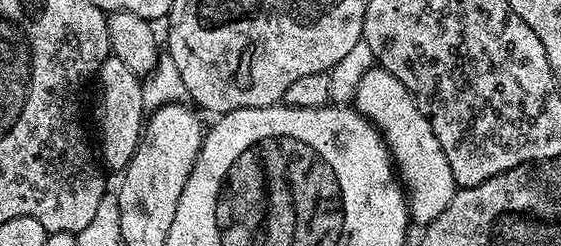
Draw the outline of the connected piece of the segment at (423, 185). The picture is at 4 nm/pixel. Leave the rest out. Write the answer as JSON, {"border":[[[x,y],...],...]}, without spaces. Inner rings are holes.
{"border":[[[374,67],[359,80],[355,108],[380,130],[394,157],[398,176],[410,203],[412,224],[424,227],[439,219],[439,215],[447,211],[459,186],[451,175],[451,163],[447,163],[443,147],[439,147],[439,139],[435,139],[435,131],[431,131],[431,123],[423,111],[419,111],[411,91],[407,91],[407,87],[403,87],[403,83],[399,83],[391,71]]]}

